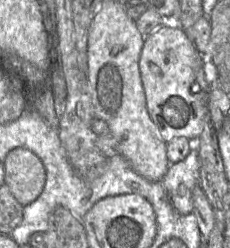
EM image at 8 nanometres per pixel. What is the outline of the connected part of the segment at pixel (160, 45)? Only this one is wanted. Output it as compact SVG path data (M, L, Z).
M162 25L145 36L139 71L148 113L160 138L166 143L179 137L195 141L202 132L208 112L209 89L213 83L206 80L206 90L200 89L198 93L191 91L196 83L197 71L201 68L205 68L204 56L180 26Z

